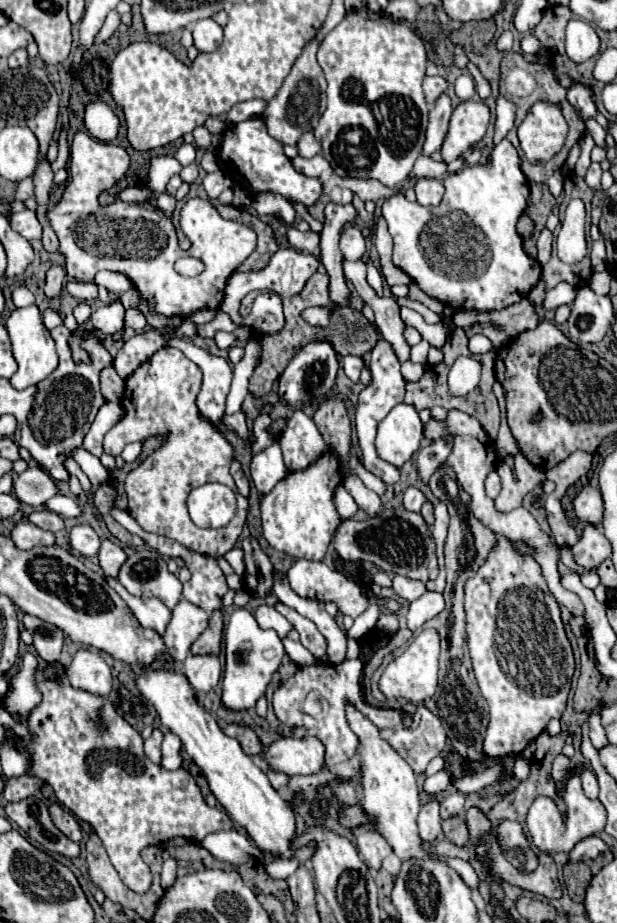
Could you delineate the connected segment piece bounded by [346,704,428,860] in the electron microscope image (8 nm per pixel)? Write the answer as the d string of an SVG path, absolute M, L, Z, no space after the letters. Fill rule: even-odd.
M348 704L346 712L348 712L350 728L360 738L358 762L360 762L362 786L364 786L362 810L370 818L370 822L358 826L356 830L376 830L380 836L384 836L384 840L392 846L394 854L400 860L410 860L410 858L424 860L424 854L428 850L424 848L416 826L416 816L422 808L420 794L416 792L418 790L416 774L406 764L406 760L384 738L380 738L378 728L362 712L358 712L352 704Z

